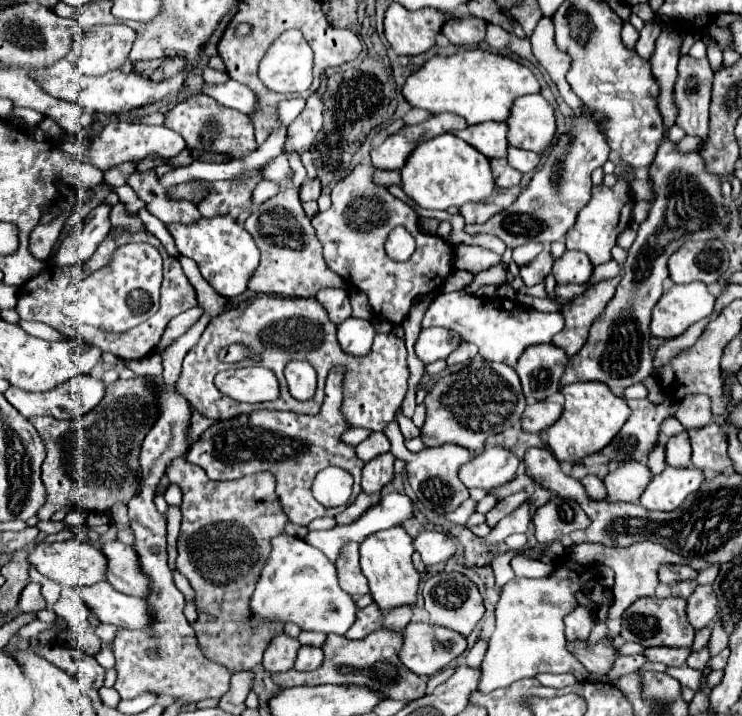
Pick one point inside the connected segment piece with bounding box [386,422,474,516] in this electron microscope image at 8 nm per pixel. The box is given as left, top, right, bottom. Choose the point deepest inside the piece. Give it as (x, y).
(433, 473)

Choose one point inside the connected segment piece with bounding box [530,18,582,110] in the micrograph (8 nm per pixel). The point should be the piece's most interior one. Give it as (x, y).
(543, 46)

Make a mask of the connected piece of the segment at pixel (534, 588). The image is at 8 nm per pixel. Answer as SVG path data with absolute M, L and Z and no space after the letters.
M572 560L560 562L556 570L544 578L512 578L502 588L496 604L496 628L488 640L488 650L480 666L482 674L478 690L488 694L496 688L510 686L516 680L532 678L540 672L572 672L578 680L588 680L590 674L586 668L566 650L564 616L578 606L576 594L584 592L592 580L594 572Z

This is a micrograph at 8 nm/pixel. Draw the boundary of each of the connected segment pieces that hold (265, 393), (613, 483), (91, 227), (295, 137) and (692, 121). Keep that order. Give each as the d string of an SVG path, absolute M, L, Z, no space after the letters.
M264 366L224 370L216 376L216 388L238 402L250 404L272 402L280 396L276 376Z
M630 460L616 464L602 480L606 486L606 502L636 502L650 480L652 474L644 462Z
M98 204L94 208L94 216L86 218L78 232L72 232L68 238L64 238L58 246L58 252L54 256L56 266L76 266L86 262L98 248L98 244L106 238L110 230L108 220L110 206Z
M310 96L306 100L306 108L302 110L302 114L288 126L284 156L292 154L292 152L302 156L304 152L308 152L308 148L310 148L314 136L320 132L320 128L322 128L322 100L316 96Z
M682 56L678 64L678 82L676 82L676 106L678 118L676 126L680 126L690 136L700 136L706 140L708 136L708 106L712 92L712 68L708 58L696 60L690 56Z

